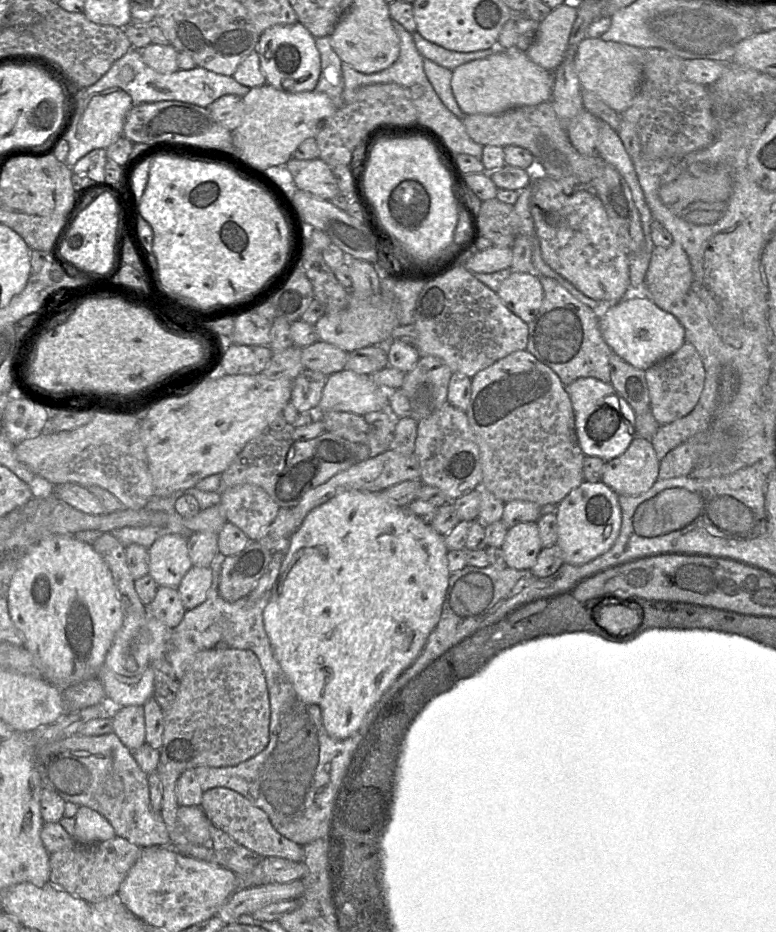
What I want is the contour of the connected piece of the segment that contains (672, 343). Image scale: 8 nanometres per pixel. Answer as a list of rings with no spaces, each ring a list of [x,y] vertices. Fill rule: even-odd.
[[[648,298],[622,299],[614,304],[606,304],[600,313],[599,326],[610,349],[641,370],[673,354],[686,342],[685,329],[679,320]]]

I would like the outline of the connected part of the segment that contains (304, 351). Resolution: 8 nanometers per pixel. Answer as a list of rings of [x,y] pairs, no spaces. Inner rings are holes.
[[[320,340],[301,349],[303,367],[326,376],[345,369],[347,356],[341,348]]]

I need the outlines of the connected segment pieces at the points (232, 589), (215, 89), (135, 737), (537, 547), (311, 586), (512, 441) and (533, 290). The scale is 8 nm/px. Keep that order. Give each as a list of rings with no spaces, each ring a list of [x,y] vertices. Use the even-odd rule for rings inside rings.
[[[250,541],[239,553],[226,556],[219,573],[219,595],[227,602],[247,596],[265,573],[274,551]]]
[[[131,48],[120,59],[116,60],[106,74],[95,84],[75,91],[75,113],[72,124],[64,139],[69,143],[66,164],[72,167],[76,162],[94,149],[106,149],[123,135],[123,127],[127,114],[134,107],[143,103],[160,101],[180,101],[207,108],[224,95],[244,97],[251,88],[238,83],[233,76],[217,74],[202,67],[190,70],[177,70],[172,73],[160,73],[149,67],[143,60],[140,51]]]
[[[143,706],[117,707],[112,721],[113,731],[131,752],[146,743]]]
[[[524,522],[509,528],[501,549],[508,567],[531,569],[543,549],[537,523]]]
[[[346,490],[312,509],[299,528],[291,535],[276,582],[263,611],[264,629],[270,640],[274,656],[292,684],[298,697],[307,704],[316,704],[321,710],[327,733],[335,739],[345,739],[356,732],[364,721],[370,724],[379,708],[383,695],[398,676],[421,654],[427,639],[436,627],[449,585],[448,548],[444,536],[430,524],[414,515],[407,506],[388,500],[382,492]]]
[[[526,350],[516,351],[475,374],[471,378],[471,390],[470,404],[465,413],[471,431],[475,437],[475,442],[479,448],[482,472],[481,487],[491,492],[496,498],[504,503],[522,500],[536,503],[542,507],[548,504],[558,505],[573,489],[577,488],[584,481],[583,460],[585,455],[578,444],[571,400],[566,387],[552,369],[538,361]]]
[[[510,272],[497,293],[507,308],[527,324],[536,317],[544,297],[535,272]]]

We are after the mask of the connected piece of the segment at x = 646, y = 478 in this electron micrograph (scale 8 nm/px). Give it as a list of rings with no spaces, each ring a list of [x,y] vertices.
[[[636,437],[621,456],[604,464],[601,482],[618,496],[638,496],[659,479],[659,465],[651,441]]]

